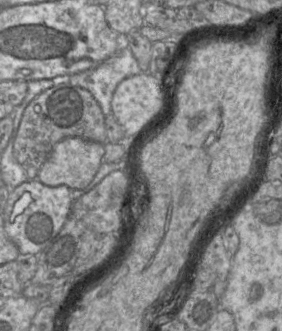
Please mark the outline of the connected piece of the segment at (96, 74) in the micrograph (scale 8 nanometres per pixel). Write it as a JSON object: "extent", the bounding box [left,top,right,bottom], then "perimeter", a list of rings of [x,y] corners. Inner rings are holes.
{"extent":[69,38,141,116],"perimeter":[[[121,38],[121,49],[113,56],[99,65],[74,73],[69,76],[71,84],[88,90],[99,103],[105,116],[112,114],[111,101],[117,85],[125,78],[141,73],[139,64],[128,46],[123,46]]]}

